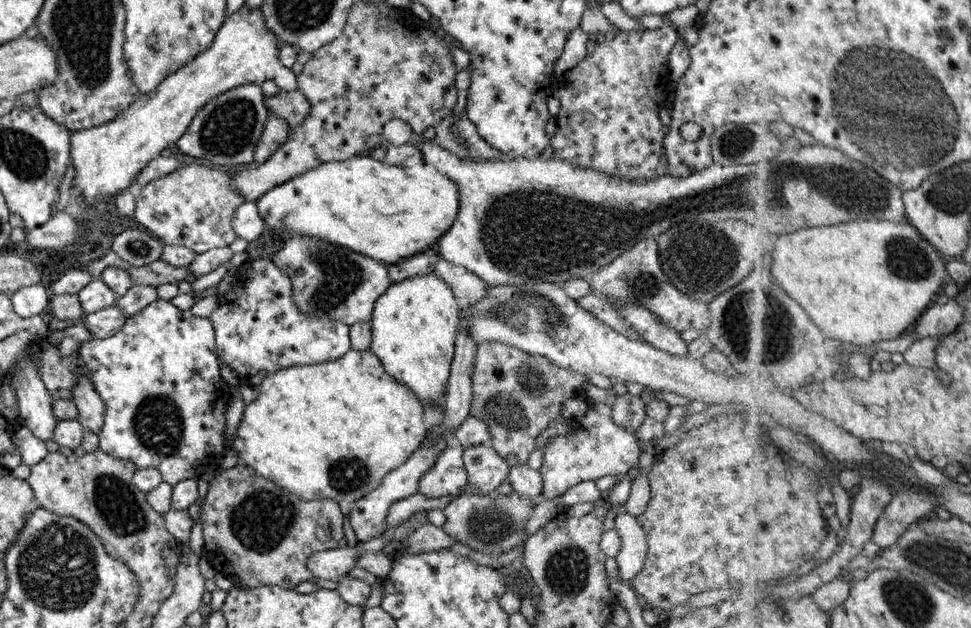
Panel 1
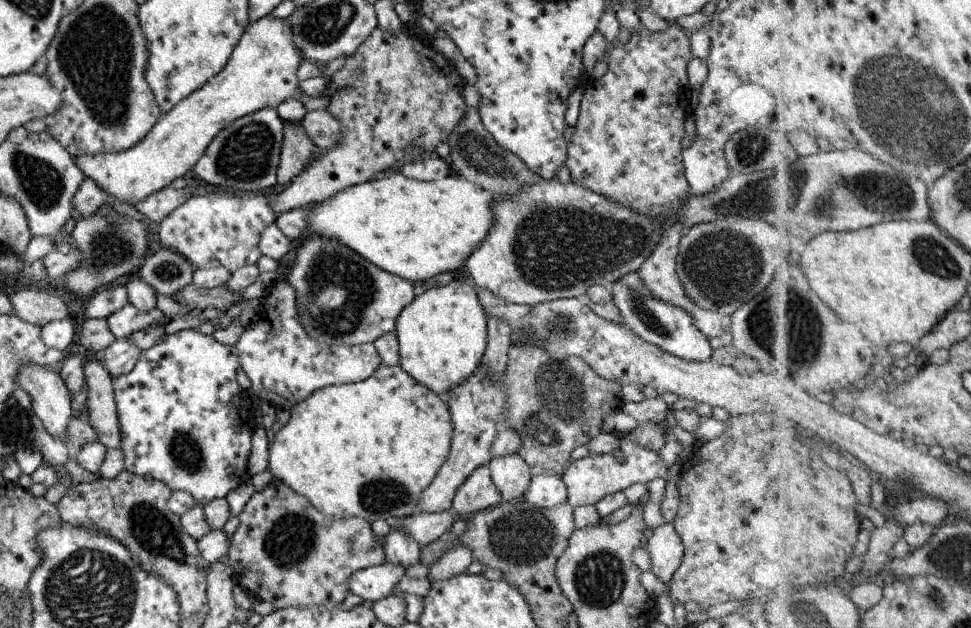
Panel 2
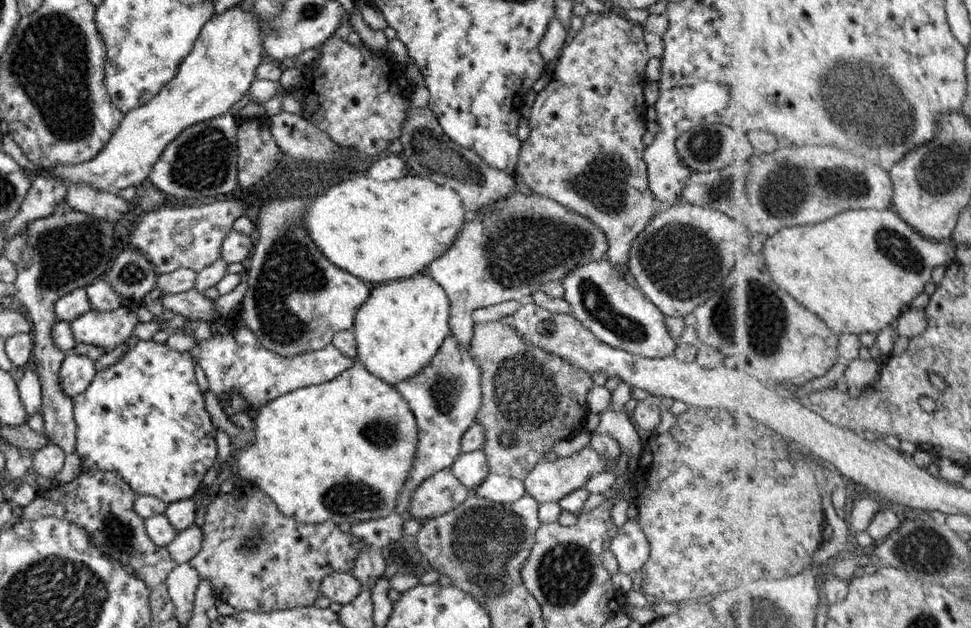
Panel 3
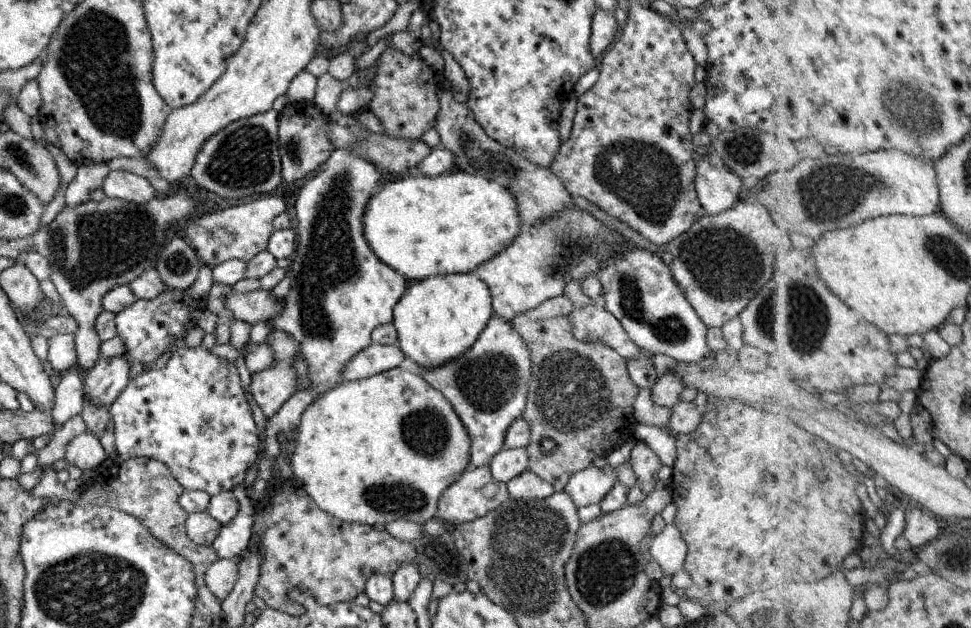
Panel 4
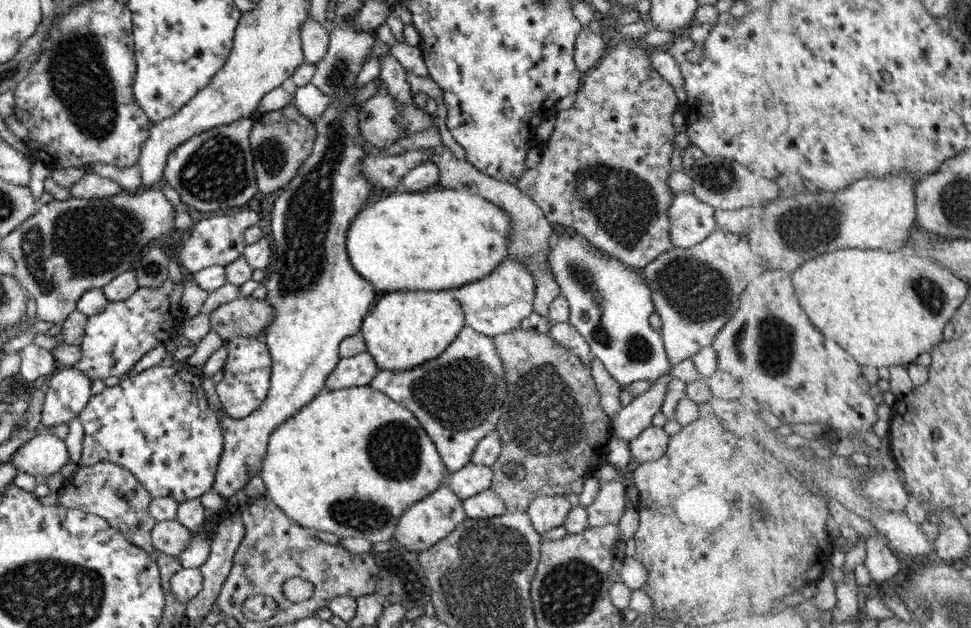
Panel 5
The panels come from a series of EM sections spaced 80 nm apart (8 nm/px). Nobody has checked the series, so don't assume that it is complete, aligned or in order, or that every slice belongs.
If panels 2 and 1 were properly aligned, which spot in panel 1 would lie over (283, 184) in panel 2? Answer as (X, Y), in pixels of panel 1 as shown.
(263, 163)

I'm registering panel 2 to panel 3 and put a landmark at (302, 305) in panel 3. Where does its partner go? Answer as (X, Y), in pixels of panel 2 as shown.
(343, 302)

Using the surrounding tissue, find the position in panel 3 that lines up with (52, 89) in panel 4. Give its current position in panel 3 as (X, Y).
(7, 97)

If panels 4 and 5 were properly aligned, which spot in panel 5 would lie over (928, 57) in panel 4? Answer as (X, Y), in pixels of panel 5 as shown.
(907, 93)

